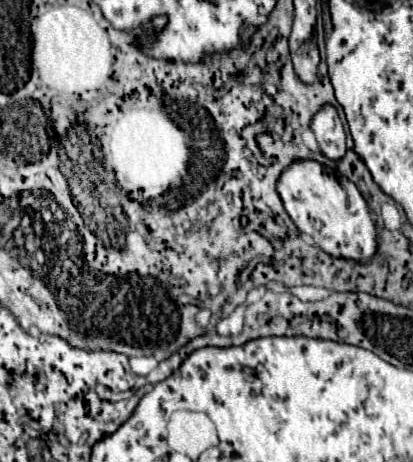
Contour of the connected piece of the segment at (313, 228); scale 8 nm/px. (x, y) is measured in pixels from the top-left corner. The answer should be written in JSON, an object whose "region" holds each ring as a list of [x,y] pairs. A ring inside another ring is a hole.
{"region":[[[298,160],[282,170],[276,192],[296,228],[310,234],[324,252],[354,260],[368,260],[376,254],[374,220],[360,190],[346,176],[336,172],[336,178],[332,178],[320,162]]]}

